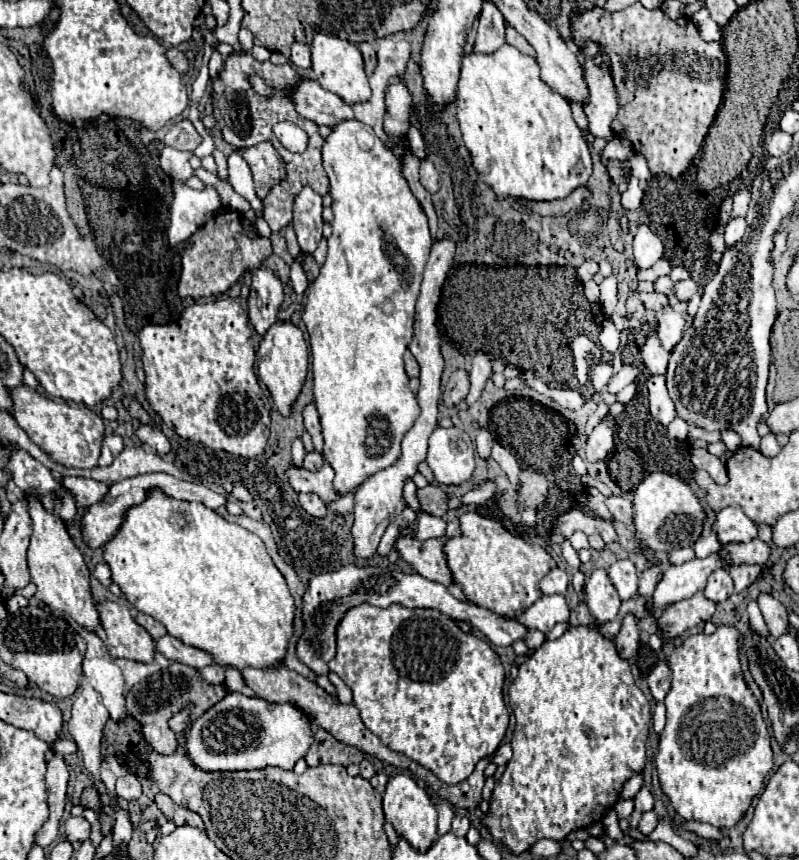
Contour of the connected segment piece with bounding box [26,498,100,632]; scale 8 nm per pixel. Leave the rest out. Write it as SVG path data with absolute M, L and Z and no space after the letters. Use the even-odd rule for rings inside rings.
M28 498L28 502L30 502L30 518L34 532L30 536L26 562L28 562L30 580L38 586L36 598L42 600L46 606L64 612L64 616L72 618L76 624L84 626L86 630L96 632L100 628L100 618L90 592L90 570L86 568L82 554L72 544L68 530L60 518L46 512L40 500Z

